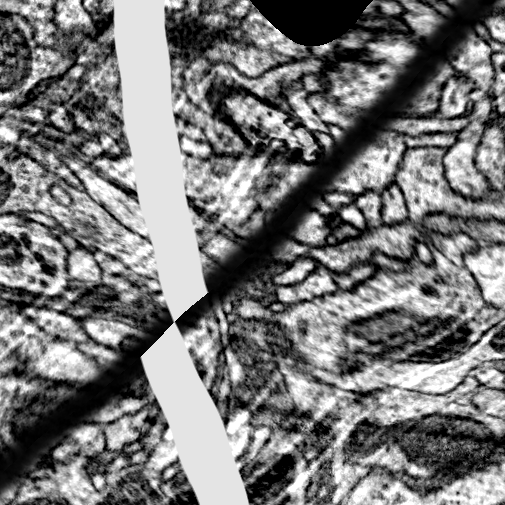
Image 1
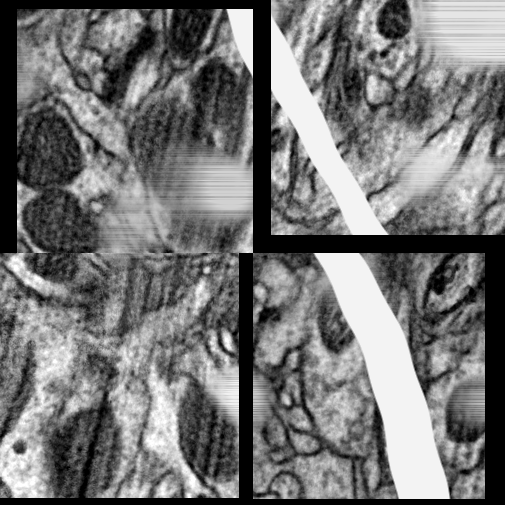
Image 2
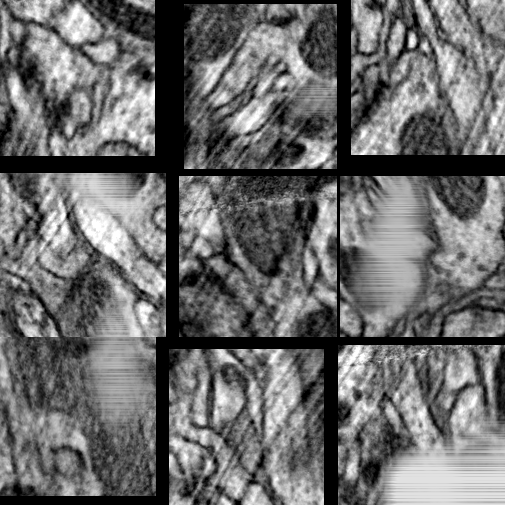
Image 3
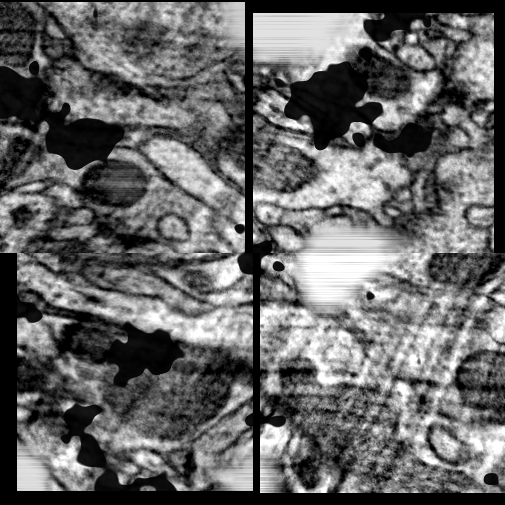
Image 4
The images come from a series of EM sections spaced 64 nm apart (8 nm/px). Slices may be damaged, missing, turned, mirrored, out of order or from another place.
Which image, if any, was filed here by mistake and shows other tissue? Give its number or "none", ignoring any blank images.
none

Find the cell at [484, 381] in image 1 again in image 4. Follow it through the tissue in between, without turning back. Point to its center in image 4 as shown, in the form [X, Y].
[503, 297]

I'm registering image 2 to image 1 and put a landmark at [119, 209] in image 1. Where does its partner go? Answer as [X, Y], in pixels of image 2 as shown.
[442, 143]

